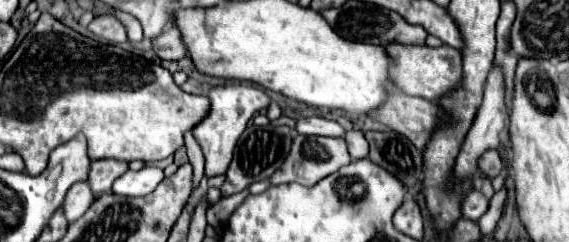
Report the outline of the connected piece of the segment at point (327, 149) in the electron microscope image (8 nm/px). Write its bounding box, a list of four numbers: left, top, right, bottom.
[268,134,352,186]

